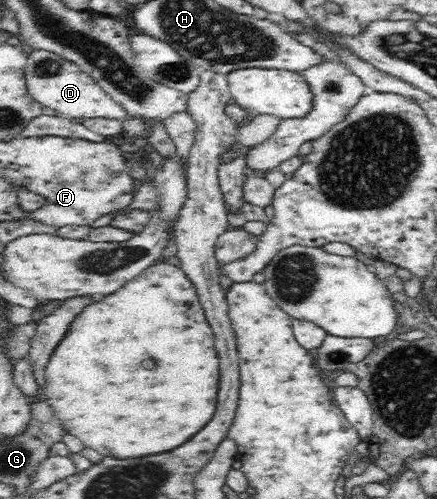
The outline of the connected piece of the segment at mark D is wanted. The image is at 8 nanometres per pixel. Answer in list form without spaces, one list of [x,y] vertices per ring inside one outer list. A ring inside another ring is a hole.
[[[34,49],[27,53],[28,71],[24,73],[28,93],[42,107],[48,107],[59,116],[76,119],[93,119],[96,117],[122,120],[127,117],[116,102],[113,102],[102,88],[92,80],[92,76],[80,71],[76,64],[69,62],[51,51]]]

